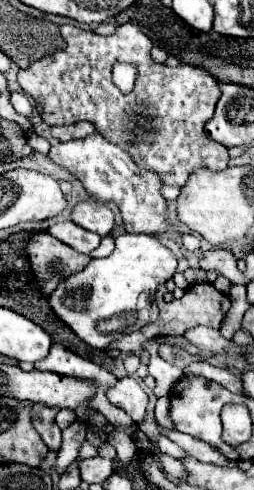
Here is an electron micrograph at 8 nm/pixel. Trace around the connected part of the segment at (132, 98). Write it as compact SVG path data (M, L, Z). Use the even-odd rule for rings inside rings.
M124 23L116 29L114 35L102 37L94 31L84 31L74 25L60 27L62 37L66 39L68 47L64 51L56 51L50 57L44 57L32 63L28 69L20 69L18 83L20 87L30 93L42 105L42 121L50 127L56 125L70 125L72 119L86 119L96 125L96 131L102 133L108 141L124 147L140 169L160 173L166 185L184 185L188 175L196 169L210 169L222 171L228 167L228 151L220 145L210 141L204 135L204 125L212 119L216 109L216 99L220 99L218 79L200 69L200 67L166 67L158 65L150 59L150 49L154 44L148 35L144 35L136 25ZM114 63L134 63L138 65L138 77L134 89L124 95L112 83L112 65Z

